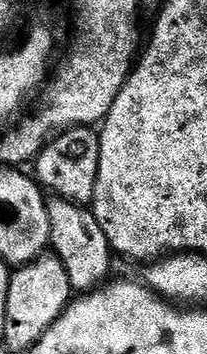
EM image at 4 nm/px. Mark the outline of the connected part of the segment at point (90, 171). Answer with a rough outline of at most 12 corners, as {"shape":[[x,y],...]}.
{"shape":[[63,130],[33,159],[43,191],[83,208],[100,172],[98,134]]}

